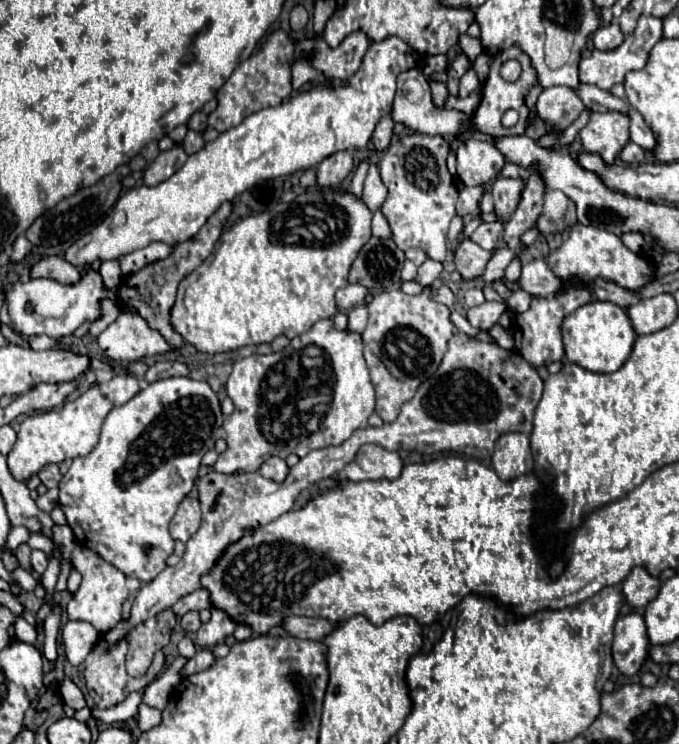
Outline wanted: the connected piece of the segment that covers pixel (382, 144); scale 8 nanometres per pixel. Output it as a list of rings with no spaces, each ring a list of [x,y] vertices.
[[[383,117],[383,119],[377,123],[377,127],[375,127],[375,131],[373,131],[373,137],[371,137],[371,141],[373,141],[373,145],[375,145],[377,151],[387,149],[389,141],[391,141],[391,135],[393,135],[393,125],[395,125],[395,123],[391,121],[391,117]]]

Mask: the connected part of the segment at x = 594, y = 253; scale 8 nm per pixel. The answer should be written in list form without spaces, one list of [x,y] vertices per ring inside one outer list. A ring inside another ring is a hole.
[[[581,223],[573,225],[569,239],[555,253],[551,253],[545,263],[549,263],[551,271],[563,281],[569,281],[571,277],[577,277],[581,281],[589,281],[591,277],[605,277],[627,289],[639,289],[653,277],[653,269],[647,265],[647,261],[629,251],[617,235]]]

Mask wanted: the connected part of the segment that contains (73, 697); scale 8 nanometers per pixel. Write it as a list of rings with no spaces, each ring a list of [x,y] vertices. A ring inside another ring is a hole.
[[[63,677],[63,679],[61,679],[61,697],[63,697],[63,701],[65,701],[69,707],[73,707],[75,711],[85,707],[83,693],[79,691],[79,687],[77,687],[69,677]]]

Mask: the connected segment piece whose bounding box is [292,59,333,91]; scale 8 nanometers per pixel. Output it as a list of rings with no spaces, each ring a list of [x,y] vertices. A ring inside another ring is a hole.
[[[301,59],[301,61],[297,61],[297,63],[292,66],[293,90],[300,90],[302,85],[308,81],[319,83],[319,85],[333,85],[329,77],[325,77],[321,71],[317,71],[317,69],[315,69],[315,67],[311,67],[305,59]]]

